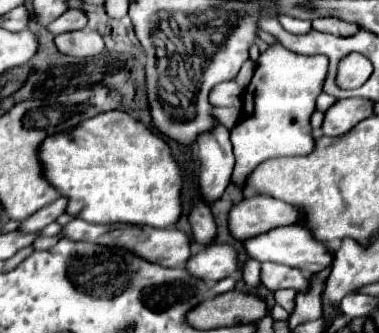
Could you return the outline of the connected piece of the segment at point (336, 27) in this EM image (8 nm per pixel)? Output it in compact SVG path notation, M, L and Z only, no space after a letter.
M317 18L313 22L313 30L317 32L329 32L333 36L353 36L359 32L359 26L337 20L337 18Z

